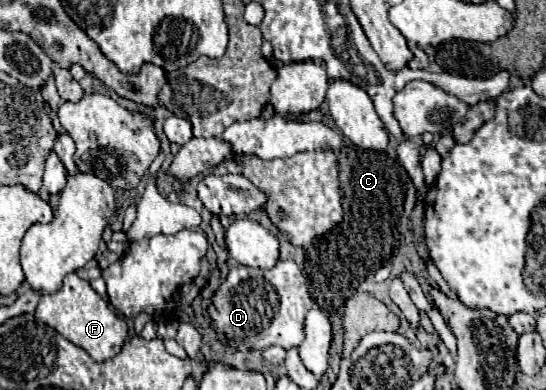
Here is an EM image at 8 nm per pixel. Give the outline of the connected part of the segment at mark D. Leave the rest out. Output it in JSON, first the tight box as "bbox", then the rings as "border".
{"bbox":[209,260,315,352],"border":[[[279,260],[271,270],[255,270],[247,266],[229,270],[227,280],[213,296],[209,318],[241,352],[265,350],[269,346],[289,350],[303,342],[303,318],[311,308],[315,308],[315,302],[307,292],[303,272],[295,262]]]}

